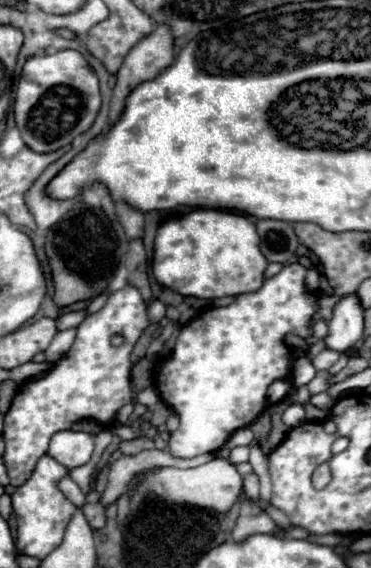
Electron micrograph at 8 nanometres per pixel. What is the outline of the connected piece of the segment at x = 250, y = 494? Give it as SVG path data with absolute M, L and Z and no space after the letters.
M247 474L245 476L245 496L249 502L257 502L259 500L259 480L255 474Z

